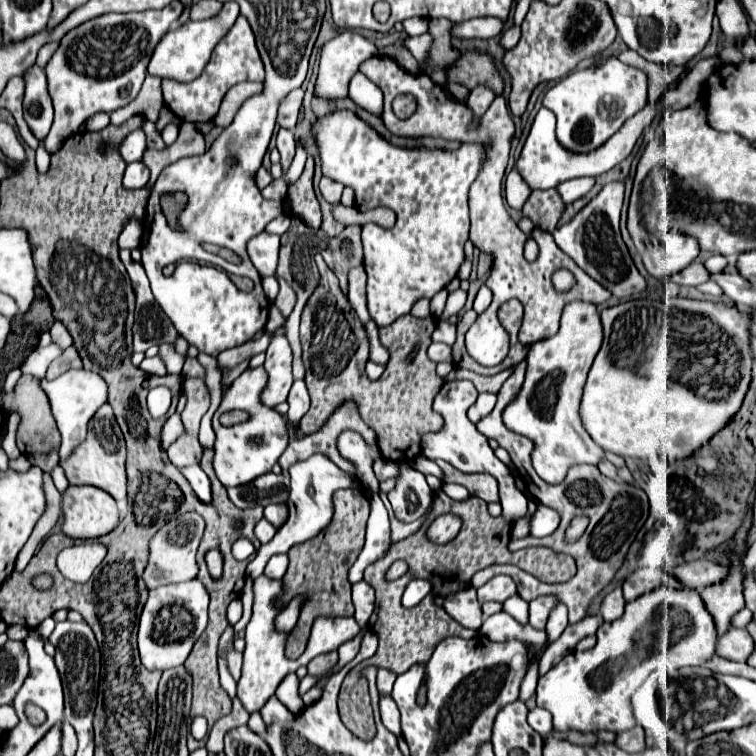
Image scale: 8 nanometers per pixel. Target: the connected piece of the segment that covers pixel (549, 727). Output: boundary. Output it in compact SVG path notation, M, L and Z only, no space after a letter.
M541 707L531 709L529 719L531 719L531 725L535 729L539 729L541 735L549 735L553 731L553 717L551 717L551 713L547 709L541 709Z

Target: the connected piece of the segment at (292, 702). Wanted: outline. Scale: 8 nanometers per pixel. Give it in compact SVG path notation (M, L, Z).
M289 673L283 681L281 681L281 685L277 687L277 697L291 709L291 713L299 713L299 709L303 709L305 707L305 703L301 701L301 697L299 697L299 693L297 693L297 687L299 687L299 679L297 679L297 675L295 673Z

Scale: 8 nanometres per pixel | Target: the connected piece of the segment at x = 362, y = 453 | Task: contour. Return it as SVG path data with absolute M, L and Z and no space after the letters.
M341 433L339 439L337 439L337 447L339 447L339 453L345 459L355 461L357 477L365 483L367 493L371 493L371 497L377 495L379 481L377 481L377 477L373 475L373 469L371 469L373 461L379 457L377 447L367 447L357 433Z

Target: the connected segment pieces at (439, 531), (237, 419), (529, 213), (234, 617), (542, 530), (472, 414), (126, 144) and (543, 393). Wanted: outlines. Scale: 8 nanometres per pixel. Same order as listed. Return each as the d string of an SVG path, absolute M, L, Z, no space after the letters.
M443 515L443 517L437 517L433 521L433 525L429 527L429 539L435 543L447 543L447 541L451 541L453 535L457 535L459 529L461 529L459 517Z
M229 411L229 413L223 413L221 415L221 423L225 425L235 425L235 423L243 423L249 419L249 413L247 411Z
M557 189L547 191L533 191L523 205L523 215L533 221L535 227L543 231L555 231L557 221L565 213L565 203Z
M235 599L235 601L229 605L229 609L227 609L227 619L229 619L231 625L235 625L235 623L241 619L241 615L243 615L241 599Z
M537 503L537 513L531 517L531 535L547 537L559 527L559 521L561 521L559 513Z
M481 393L477 397L477 401L469 407L467 417L476 424L479 419L483 419L485 415L489 415L493 407L495 407L495 395L493 393Z
M133 131L131 135L127 135L119 147L119 153L123 155L123 159L127 163L133 163L133 161L139 161L143 159L143 153L147 149L147 143L145 143L145 133L143 131Z
M583 301L567 303L559 331L529 347L523 389L503 411L505 427L533 441L533 467L547 483L561 483L573 465L599 465L605 459L603 449L591 439L579 417L585 379L601 341L603 329L595 305Z

